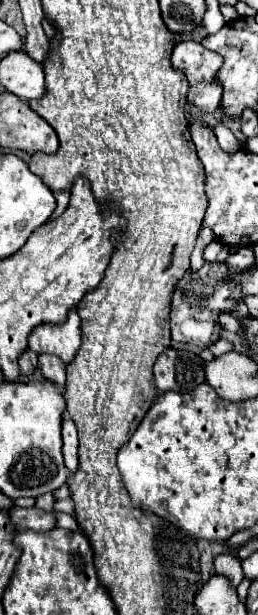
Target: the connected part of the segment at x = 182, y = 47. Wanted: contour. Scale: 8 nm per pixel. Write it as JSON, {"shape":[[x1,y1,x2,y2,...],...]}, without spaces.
{"shape":[[178,42,172,50,172,66,186,74,190,90,188,90,188,102,196,104,198,108,206,112,214,112,220,106,222,88,214,80,222,58,210,50,206,50,198,42]]}

